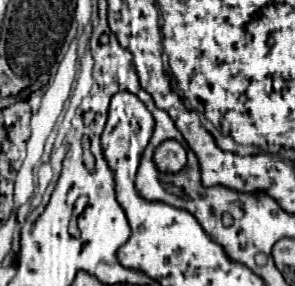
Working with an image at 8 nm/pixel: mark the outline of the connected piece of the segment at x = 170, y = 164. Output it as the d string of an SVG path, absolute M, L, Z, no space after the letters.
M176 140L162 142L154 152L154 164L160 172L176 174L186 164L186 150Z

